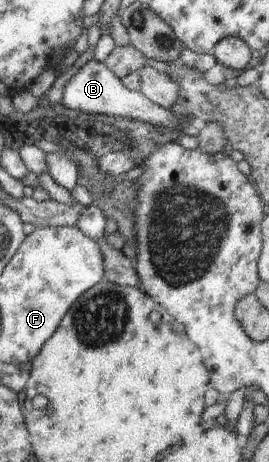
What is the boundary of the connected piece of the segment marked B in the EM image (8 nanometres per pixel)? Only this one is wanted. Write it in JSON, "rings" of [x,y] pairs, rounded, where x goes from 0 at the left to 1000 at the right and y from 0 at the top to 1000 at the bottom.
{"rings":[[[353,128],[305,143],[260,169],[238,186],[234,203],[230,223],[268,238],[483,255],[483,260],[513,260],[513,264],[535,264],[535,268],[558,268],[558,273],[632,277],[632,281],[654,281],[669,273],[665,251],[639,247],[628,236],[580,229],[517,197],[476,195],[450,173],[387,143],[383,134],[364,134]]]}

